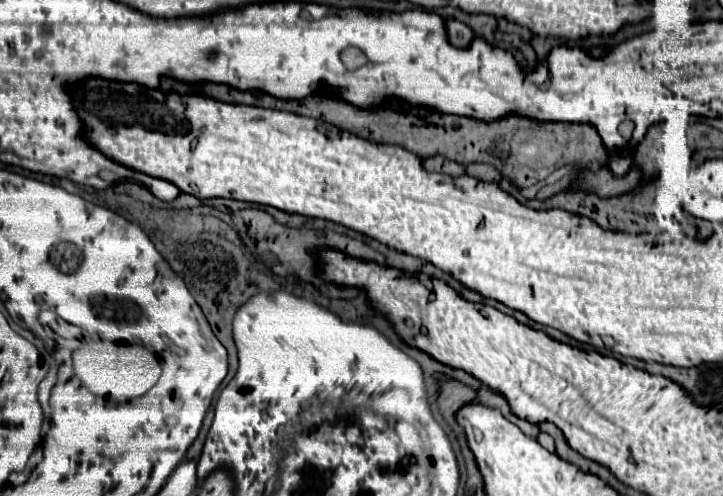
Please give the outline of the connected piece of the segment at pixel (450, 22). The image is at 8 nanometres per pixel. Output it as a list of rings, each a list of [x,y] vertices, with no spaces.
[[[447,19],[447,37],[455,47],[467,47],[475,35],[469,25],[457,19]]]

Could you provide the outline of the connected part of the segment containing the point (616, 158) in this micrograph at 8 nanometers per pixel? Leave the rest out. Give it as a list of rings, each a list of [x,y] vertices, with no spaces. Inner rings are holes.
[[[611,151],[609,153],[609,169],[615,175],[625,175],[633,165],[633,155],[631,153],[619,153],[619,151]]]

